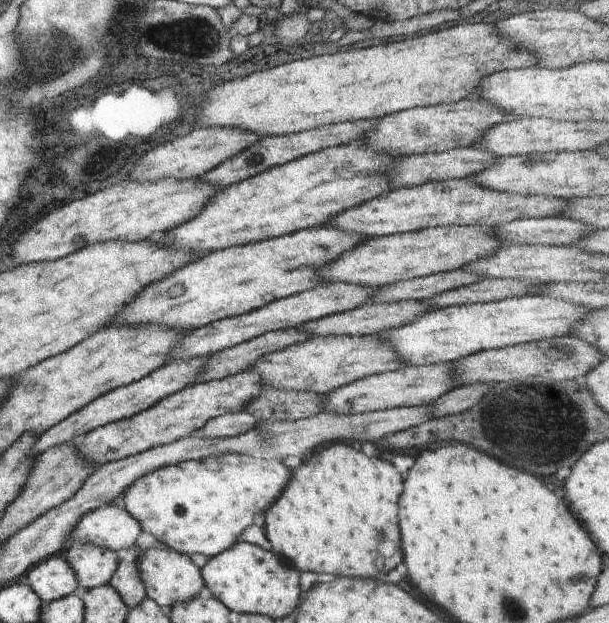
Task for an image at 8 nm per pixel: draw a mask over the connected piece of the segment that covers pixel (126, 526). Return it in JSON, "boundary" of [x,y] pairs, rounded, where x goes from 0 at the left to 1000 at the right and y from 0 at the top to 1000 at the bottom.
{"boundary":[[[169,811],[144,822],[113,857],[123,873],[156,873],[192,886],[222,876],[232,857],[228,838],[205,815]]]}

